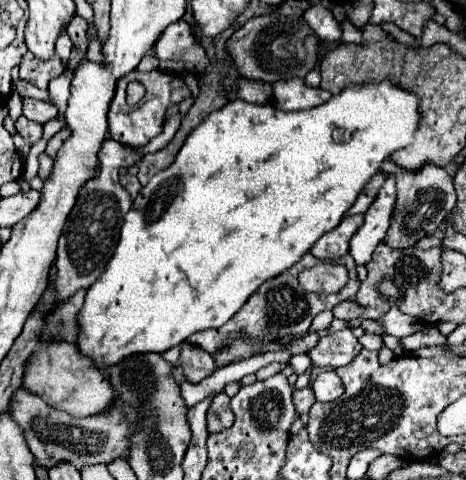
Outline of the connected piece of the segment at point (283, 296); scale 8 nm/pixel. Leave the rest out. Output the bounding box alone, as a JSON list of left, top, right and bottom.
[188,254,360,354]

